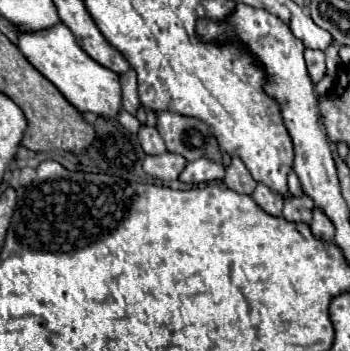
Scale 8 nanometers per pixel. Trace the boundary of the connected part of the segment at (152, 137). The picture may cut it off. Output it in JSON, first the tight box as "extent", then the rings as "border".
{"extent":[137,125,167,155],"border":[[[141,125],[137,137],[139,137],[139,143],[141,143],[143,151],[149,153],[149,155],[161,155],[161,153],[167,151],[165,143],[163,143],[163,137],[159,135],[159,131],[155,127]]]}

